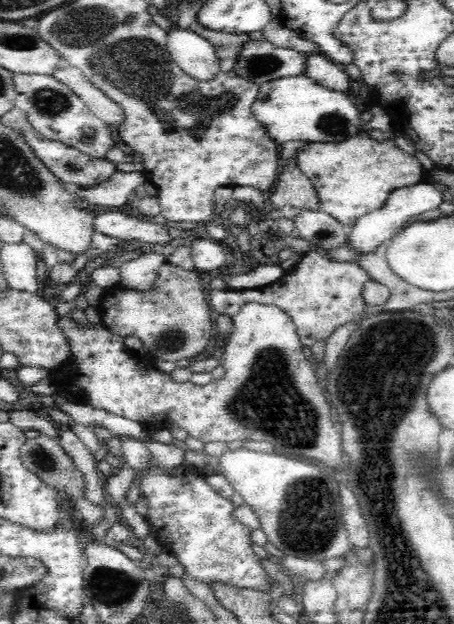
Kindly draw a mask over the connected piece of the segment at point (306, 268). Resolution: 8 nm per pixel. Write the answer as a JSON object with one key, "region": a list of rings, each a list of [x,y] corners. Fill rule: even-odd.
{"region":[[[309,250],[293,271],[283,274],[275,283],[241,291],[206,288],[206,301],[212,311],[231,317],[245,302],[277,306],[293,320],[301,345],[310,347],[315,340],[326,340],[337,326],[351,320],[361,323],[365,319],[365,315],[361,315],[366,309],[361,291],[369,280],[367,271],[354,262],[339,262]]]}

